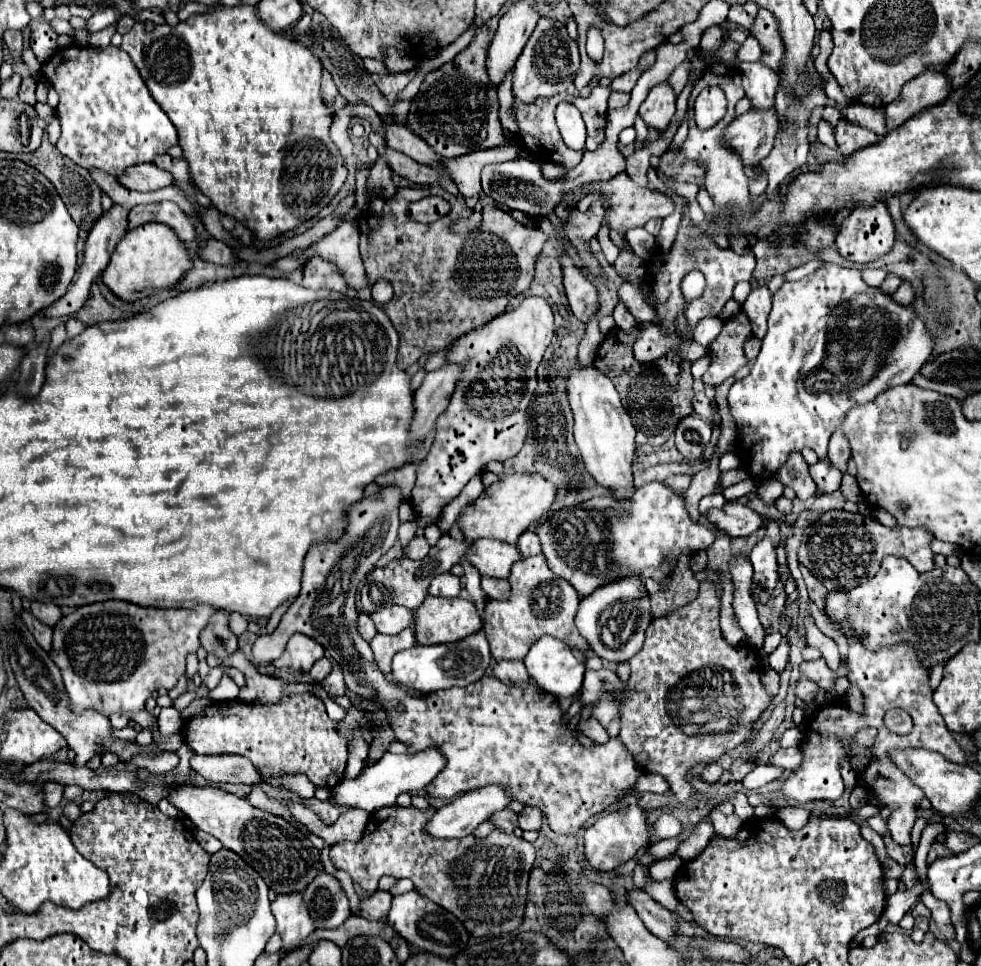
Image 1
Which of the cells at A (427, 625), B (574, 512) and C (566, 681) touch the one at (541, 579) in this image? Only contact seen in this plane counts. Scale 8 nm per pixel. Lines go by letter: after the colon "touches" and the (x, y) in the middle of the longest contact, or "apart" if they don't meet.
A: touches (483, 622)
B: touches (560, 577)
C: touches (552, 637)

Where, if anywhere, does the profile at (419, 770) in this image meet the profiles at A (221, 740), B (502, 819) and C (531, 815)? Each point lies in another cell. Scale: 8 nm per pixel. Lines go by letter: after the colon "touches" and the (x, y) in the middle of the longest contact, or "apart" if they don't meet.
A: touches (338, 783)
B: apart
C: apart

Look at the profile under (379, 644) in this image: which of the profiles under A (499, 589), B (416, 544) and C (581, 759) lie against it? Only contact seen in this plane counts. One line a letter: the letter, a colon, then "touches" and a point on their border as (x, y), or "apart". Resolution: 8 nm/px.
A: apart
B: apart
C: touches (375, 661)

